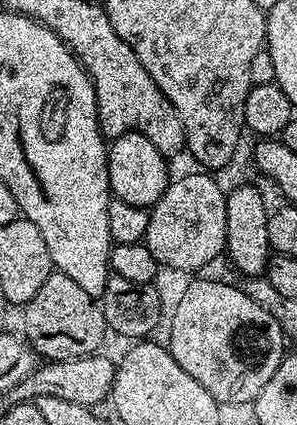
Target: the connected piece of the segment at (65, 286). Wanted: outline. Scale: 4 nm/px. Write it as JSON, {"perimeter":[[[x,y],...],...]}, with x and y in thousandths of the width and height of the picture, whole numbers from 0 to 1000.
{"perimeter":[[[175,640],[135,687],[108,696],[108,706],[81,722],[88,736],[88,786],[81,795],[108,816],[118,835],[175,852],[212,852],[246,842],[293,842],[320,831],[340,793],[364,769],[347,722],[256,659],[229,649]]]}

